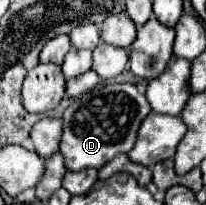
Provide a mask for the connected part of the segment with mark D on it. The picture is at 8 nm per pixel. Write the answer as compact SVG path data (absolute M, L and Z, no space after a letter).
M99 83L93 91L77 97L63 113L63 139L61 139L61 153L65 157L65 167L69 171L81 171L85 167L101 169L107 161L111 161L117 153L127 153L137 139L137 129L141 121L149 115L151 105L147 103L145 95L133 83Z

